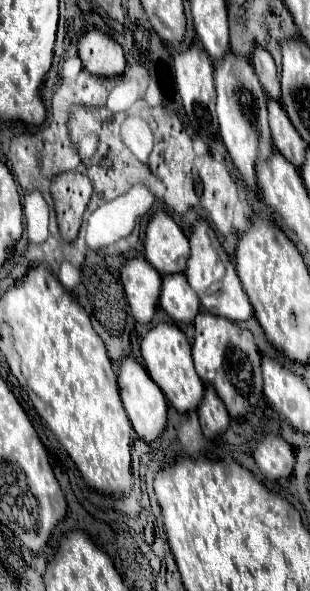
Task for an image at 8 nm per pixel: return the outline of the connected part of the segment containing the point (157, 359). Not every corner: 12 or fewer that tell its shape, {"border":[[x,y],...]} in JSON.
{"border":[[161,322],[141,340],[147,374],[177,412],[199,406],[205,386],[191,344]]}

